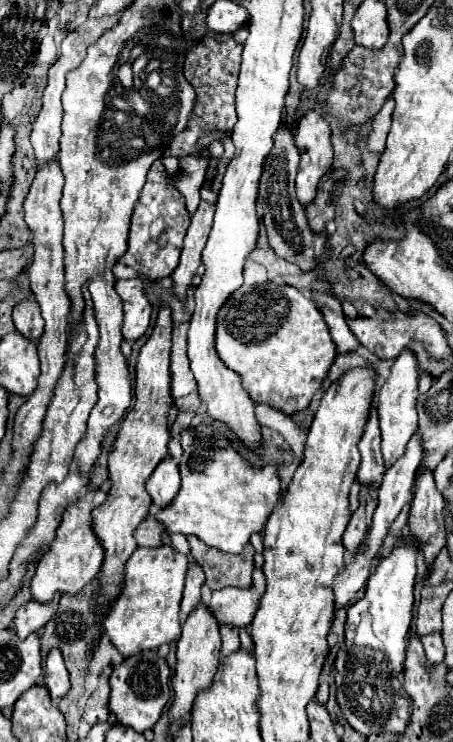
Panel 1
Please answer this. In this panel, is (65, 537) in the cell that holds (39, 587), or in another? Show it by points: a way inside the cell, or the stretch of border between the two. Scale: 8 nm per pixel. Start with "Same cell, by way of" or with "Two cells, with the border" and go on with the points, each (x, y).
Same cell, by way of (63, 565)

